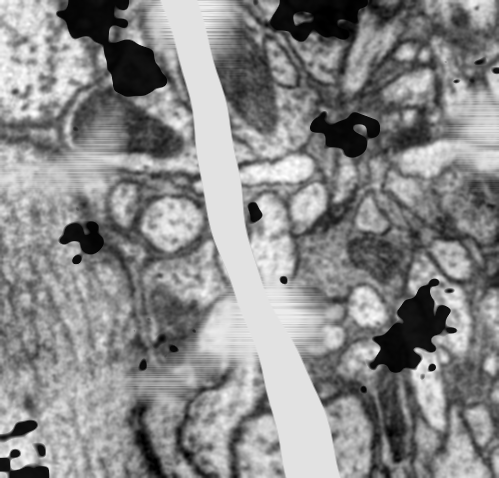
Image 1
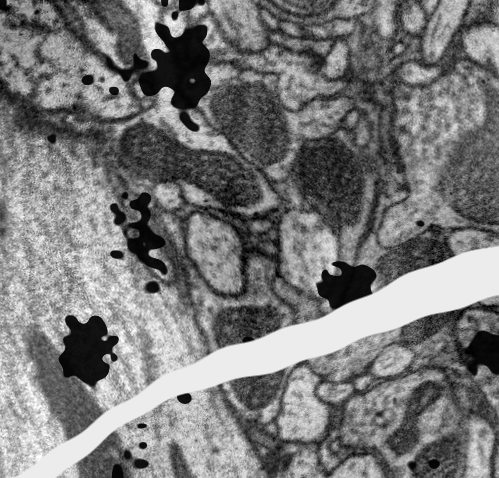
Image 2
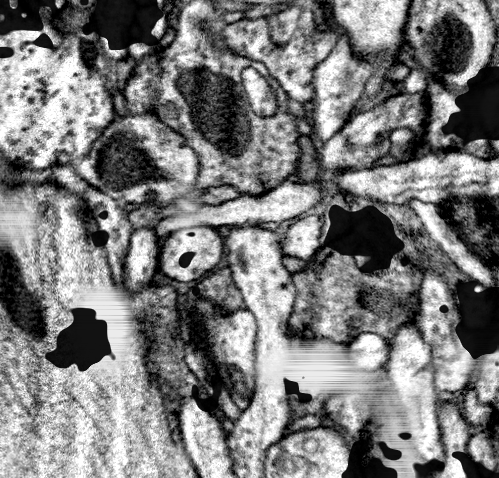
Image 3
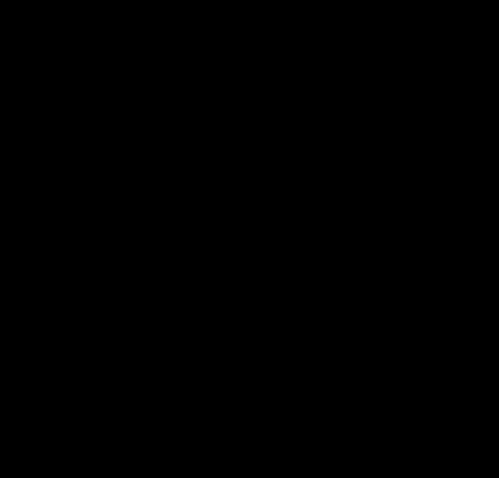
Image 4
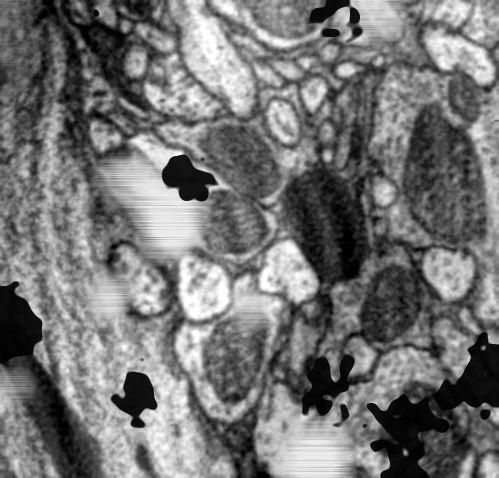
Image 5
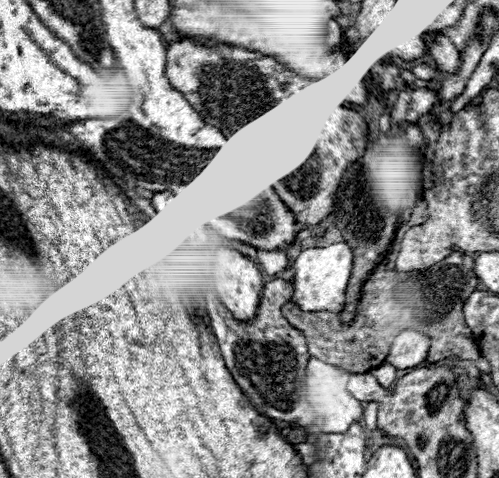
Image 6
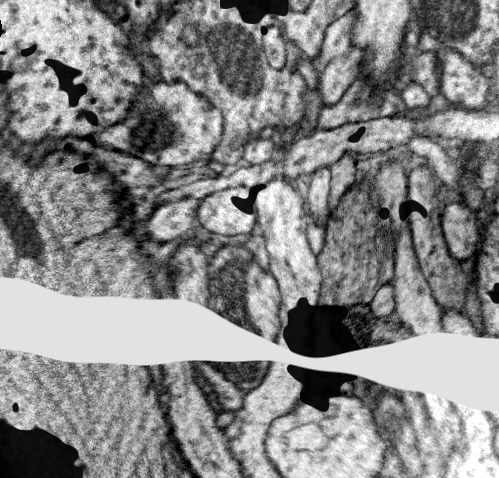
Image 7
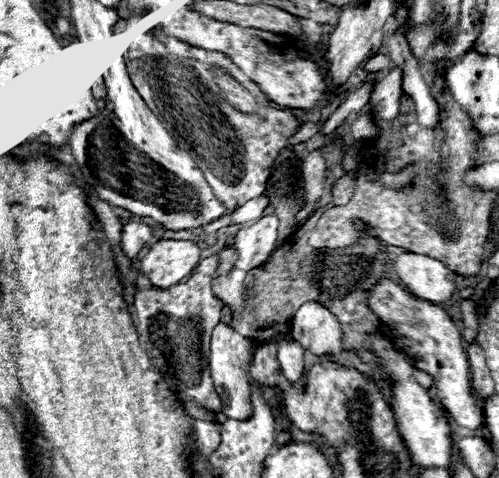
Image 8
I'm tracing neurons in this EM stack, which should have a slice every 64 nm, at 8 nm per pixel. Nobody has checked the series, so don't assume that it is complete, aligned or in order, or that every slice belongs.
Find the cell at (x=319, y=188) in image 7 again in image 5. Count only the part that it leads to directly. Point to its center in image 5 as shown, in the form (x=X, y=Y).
(x=286, y=271)

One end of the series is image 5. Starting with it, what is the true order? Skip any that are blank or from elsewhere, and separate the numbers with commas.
5, 2, 6, 8, 1, 3, 7

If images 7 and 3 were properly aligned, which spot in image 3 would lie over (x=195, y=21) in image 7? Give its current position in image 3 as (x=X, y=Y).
(x=171, y=66)

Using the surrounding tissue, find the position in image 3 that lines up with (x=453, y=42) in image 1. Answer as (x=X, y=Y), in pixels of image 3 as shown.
(x=442, y=66)

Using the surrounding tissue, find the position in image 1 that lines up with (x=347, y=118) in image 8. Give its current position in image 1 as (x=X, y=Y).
(x=377, y=96)

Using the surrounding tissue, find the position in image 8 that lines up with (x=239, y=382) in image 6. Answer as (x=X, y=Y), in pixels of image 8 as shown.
(x=152, y=353)

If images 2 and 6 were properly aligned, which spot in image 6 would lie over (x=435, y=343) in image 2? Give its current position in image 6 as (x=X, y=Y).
(x=448, y=332)

